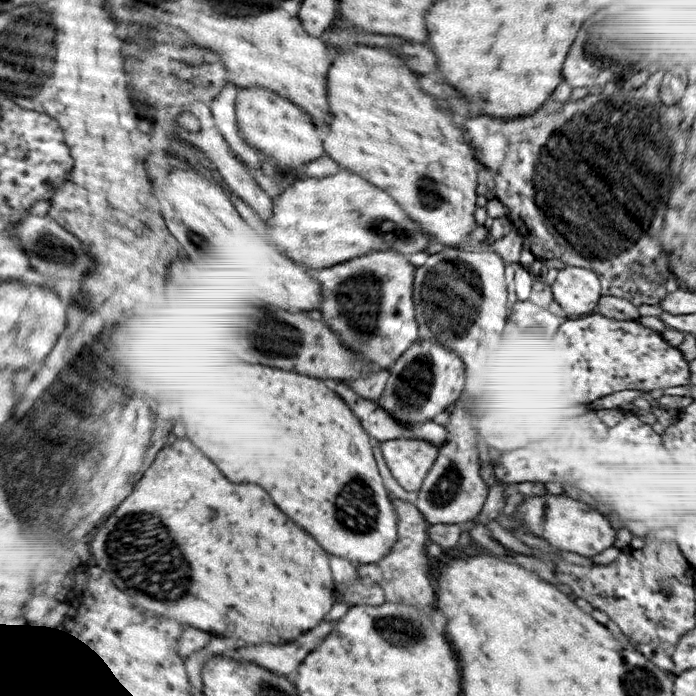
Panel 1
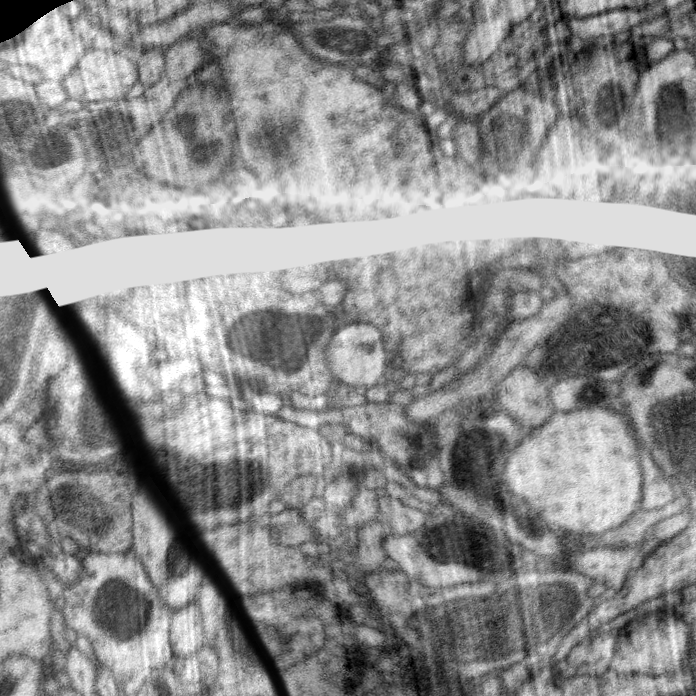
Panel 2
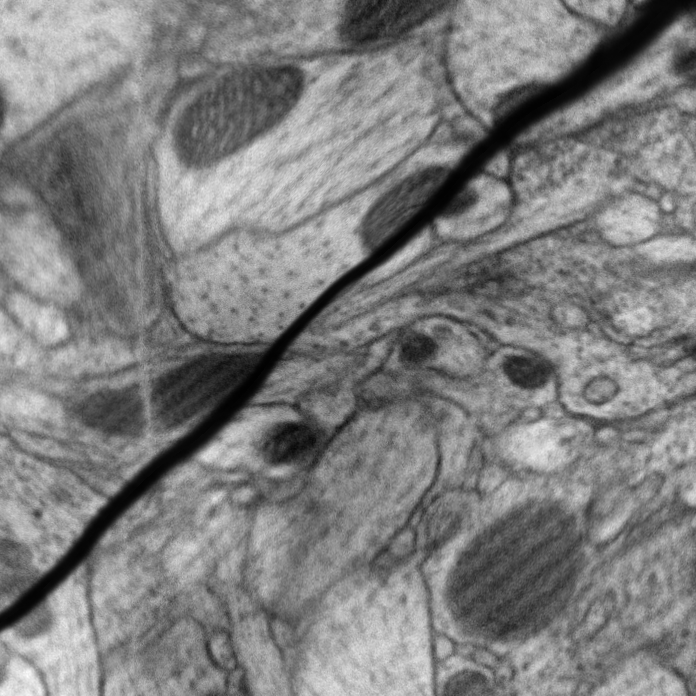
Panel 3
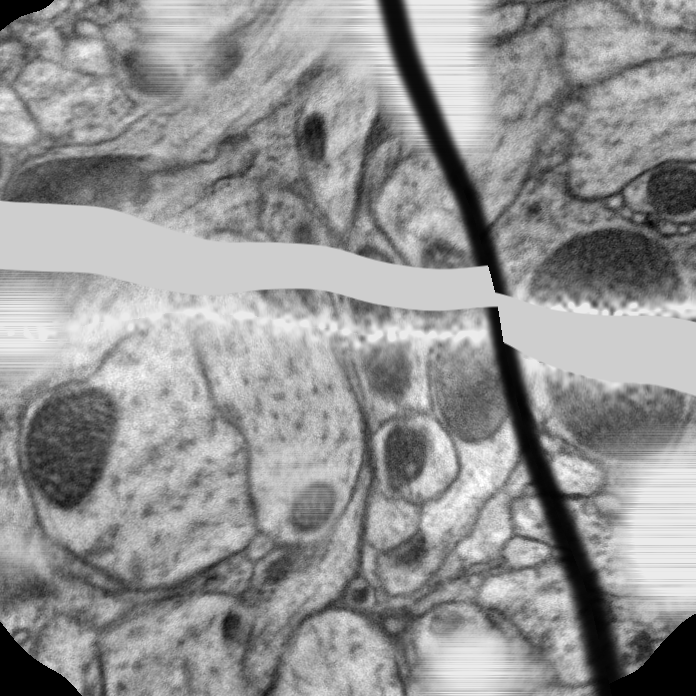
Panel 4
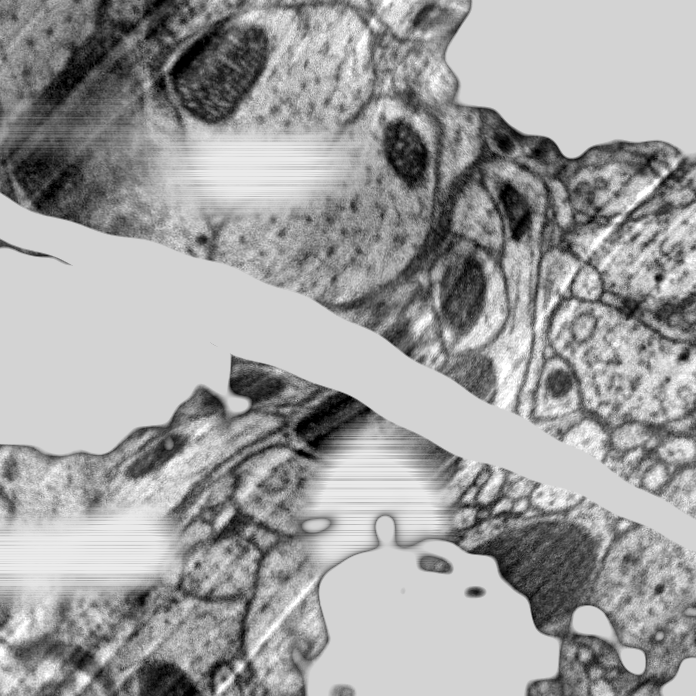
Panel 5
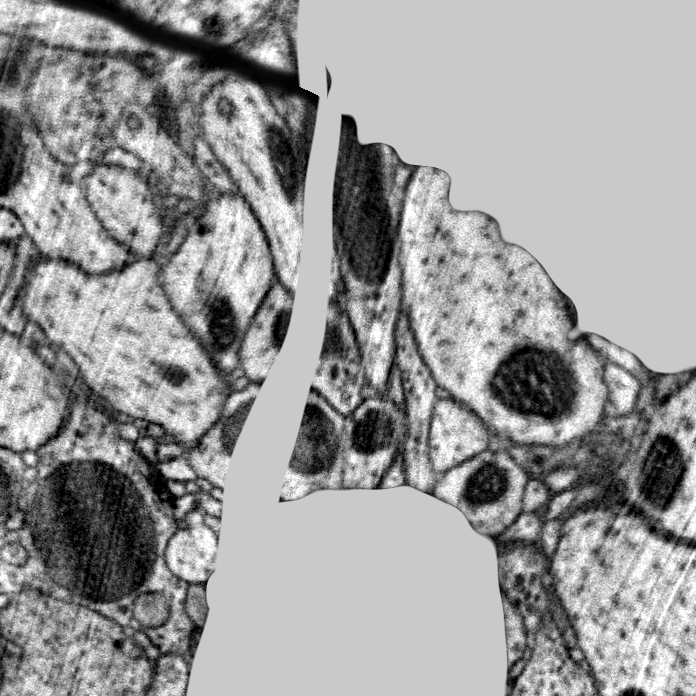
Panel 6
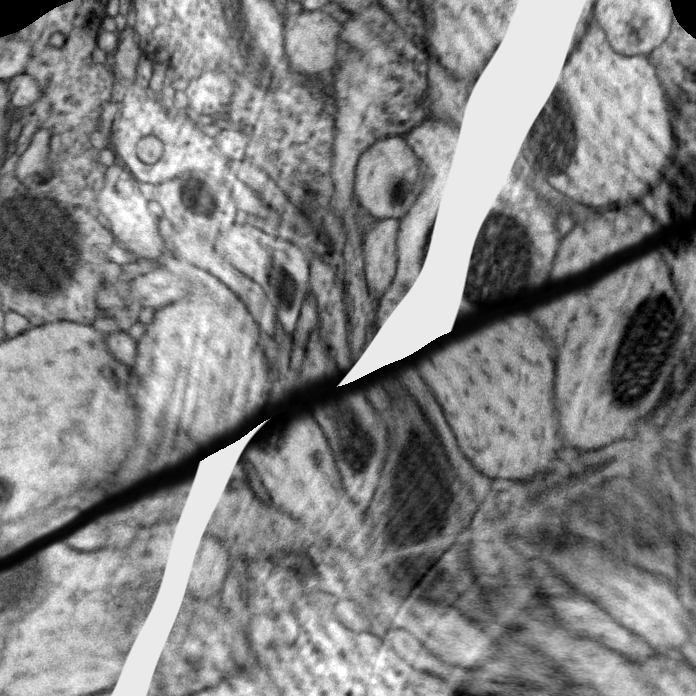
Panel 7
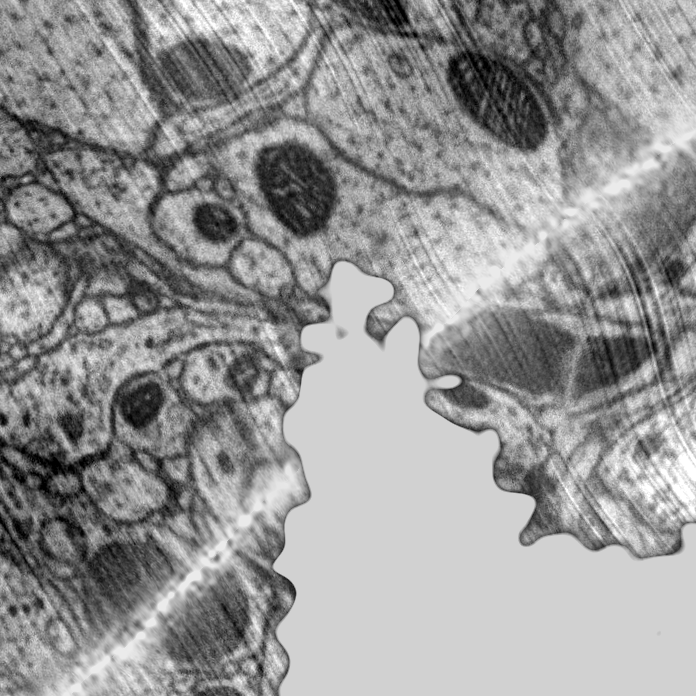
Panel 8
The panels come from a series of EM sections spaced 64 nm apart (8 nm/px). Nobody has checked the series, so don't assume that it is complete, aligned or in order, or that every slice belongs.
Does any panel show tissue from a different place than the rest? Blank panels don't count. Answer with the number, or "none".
2

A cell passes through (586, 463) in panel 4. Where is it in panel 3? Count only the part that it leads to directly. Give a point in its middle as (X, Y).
(546, 444)

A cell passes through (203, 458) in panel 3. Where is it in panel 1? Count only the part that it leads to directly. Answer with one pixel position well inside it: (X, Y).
(329, 220)

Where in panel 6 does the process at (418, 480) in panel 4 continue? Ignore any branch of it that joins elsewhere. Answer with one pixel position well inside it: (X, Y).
(371, 436)

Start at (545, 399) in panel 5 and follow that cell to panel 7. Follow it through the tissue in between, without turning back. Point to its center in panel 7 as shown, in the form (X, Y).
(192, 204)

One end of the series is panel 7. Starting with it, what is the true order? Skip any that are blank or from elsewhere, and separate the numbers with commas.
7, 3, 8, 6, 1, 5, 4

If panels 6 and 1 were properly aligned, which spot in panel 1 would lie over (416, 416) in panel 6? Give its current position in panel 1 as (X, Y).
(393, 423)

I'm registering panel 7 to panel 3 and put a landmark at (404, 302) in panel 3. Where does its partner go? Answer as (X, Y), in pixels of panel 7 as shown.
(332, 271)

